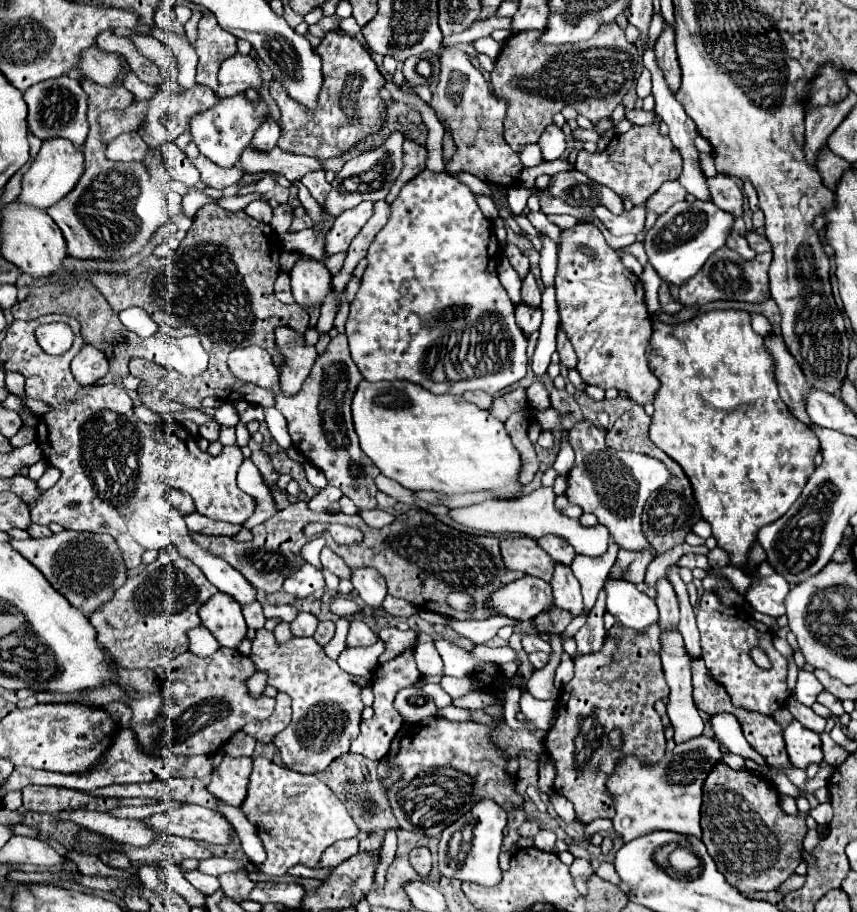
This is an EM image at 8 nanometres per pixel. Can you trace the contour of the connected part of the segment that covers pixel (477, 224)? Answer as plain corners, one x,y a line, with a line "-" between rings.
423,170
413,180
409,180
401,188
397,200
391,204
389,222
375,236
375,240
367,252
369,264
367,264
365,274
361,278
361,286
355,294
355,300
351,302
351,310
349,310
349,318
347,318
347,326
345,326
345,334
349,338
351,358
359,366
359,372
363,374
363,378
367,378
371,382
411,380
411,382
421,384
423,388
427,388
435,394
463,394
467,390
483,390
491,396
497,394
499,390
519,382
527,372
527,356
525,356
527,336
521,334
521,328
517,328
515,306
499,282
499,276
497,276
499,256
501,256
501,246
499,246
497,236
493,232
493,222
483,216
483,212
479,210
479,206
475,202
473,192
465,184
461,184
459,180
455,180
449,174
437,174
431,170

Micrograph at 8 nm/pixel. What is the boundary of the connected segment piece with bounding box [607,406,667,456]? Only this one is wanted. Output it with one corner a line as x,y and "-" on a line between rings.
633,406
625,412
611,430
607,430
607,446
615,450
631,450
647,456
667,456
649,440
651,418
643,406

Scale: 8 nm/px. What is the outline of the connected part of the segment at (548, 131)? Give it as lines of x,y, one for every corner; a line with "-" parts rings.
551,124
551,128
545,128
545,132
541,135
538,144
545,160
557,160
557,158
561,158
561,154
565,152
563,130
559,126

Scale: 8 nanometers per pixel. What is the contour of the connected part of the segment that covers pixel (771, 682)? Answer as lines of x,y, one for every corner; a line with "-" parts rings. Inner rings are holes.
705,592
699,600
697,626
701,632
701,650
705,666
711,670
713,678
727,688
733,704
761,714
773,714
785,704
787,660
775,650
773,632
765,624
751,620
741,610
737,610
737,606
721,604
713,592
-
757,646
767,646
767,656
771,660
769,670
753,662
751,650

